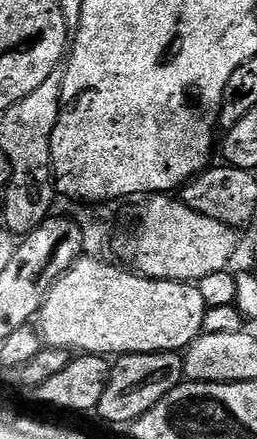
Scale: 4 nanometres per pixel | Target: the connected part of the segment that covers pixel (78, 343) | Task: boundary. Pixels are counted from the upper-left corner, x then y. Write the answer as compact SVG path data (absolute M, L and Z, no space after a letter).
M84 255L75 262L70 270L63 277L56 281L53 288L47 293L43 304L37 314L39 321L39 337L43 340L42 344L49 349L66 349L68 351L78 351L83 355L126 355L129 353L179 353L186 350L188 345L192 345L203 333L203 324L208 307L205 300L201 299L201 291L198 284L188 283L186 281L158 281L156 277L141 277L134 271L128 271L126 268L114 269L111 265L106 265L105 260L96 259L94 256Z

